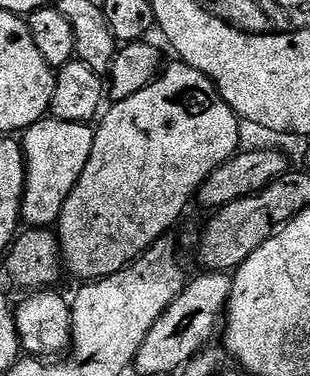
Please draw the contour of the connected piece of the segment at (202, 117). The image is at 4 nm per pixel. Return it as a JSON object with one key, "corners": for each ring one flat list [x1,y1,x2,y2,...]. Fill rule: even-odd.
{"corners":[[175,64,163,71,155,80,146,88,142,88,142,92,134,92,134,96,130,96,121,102,112,102,111,105,103,111,102,117,99,119,100,126,95,127,96,139,94,140,94,148,90,152,90,160,86,160,86,168,82,172,82,176,78,180,78,184,74,188,74,192,70,192,70,196,66,200,66,204,60,213,60,221,58,223,58,237,60,240,60,257,63,265,79,280,95,280,97,278,105,278,114,272,118,272,123,266,127,266,129,262,139,258,149,246,152,246,158,239,165,237,169,233,168,229,179,220,184,214,184,209,188,206,188,201,193,201,194,195,200,189,201,184,210,177,224,162,228,162,241,149,240,146,240,126,241,119,236,117,236,113,231,110,228,105,220,98,220,93,216,91,216,86,202,72,198,72,194,68,183,64]]}

